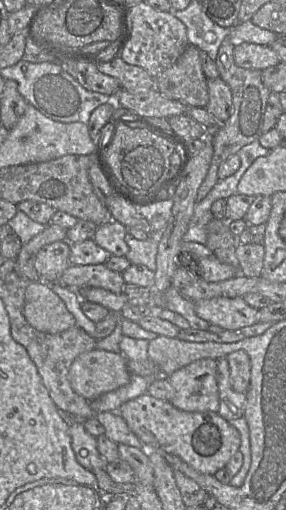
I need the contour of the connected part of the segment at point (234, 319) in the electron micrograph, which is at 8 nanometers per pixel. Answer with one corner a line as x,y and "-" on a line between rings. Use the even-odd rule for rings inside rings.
216,297
194,303
196,315
223,330
237,330
257,323
257,309
248,306
242,297

